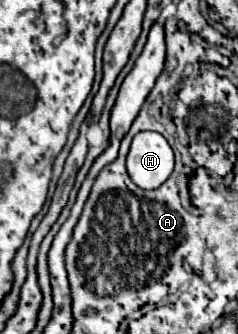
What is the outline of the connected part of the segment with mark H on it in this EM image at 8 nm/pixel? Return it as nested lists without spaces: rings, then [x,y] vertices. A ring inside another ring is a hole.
[[[155,131],[137,133],[127,155],[127,171],[141,189],[161,187],[173,173],[173,149],[167,139]]]

